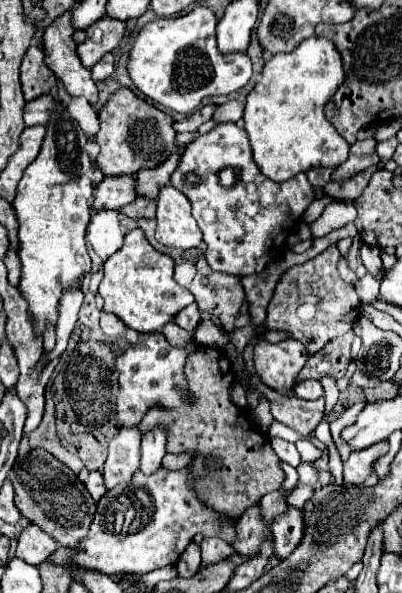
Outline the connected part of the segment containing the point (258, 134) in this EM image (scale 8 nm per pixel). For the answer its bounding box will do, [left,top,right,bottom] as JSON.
[245,38,349,182]

